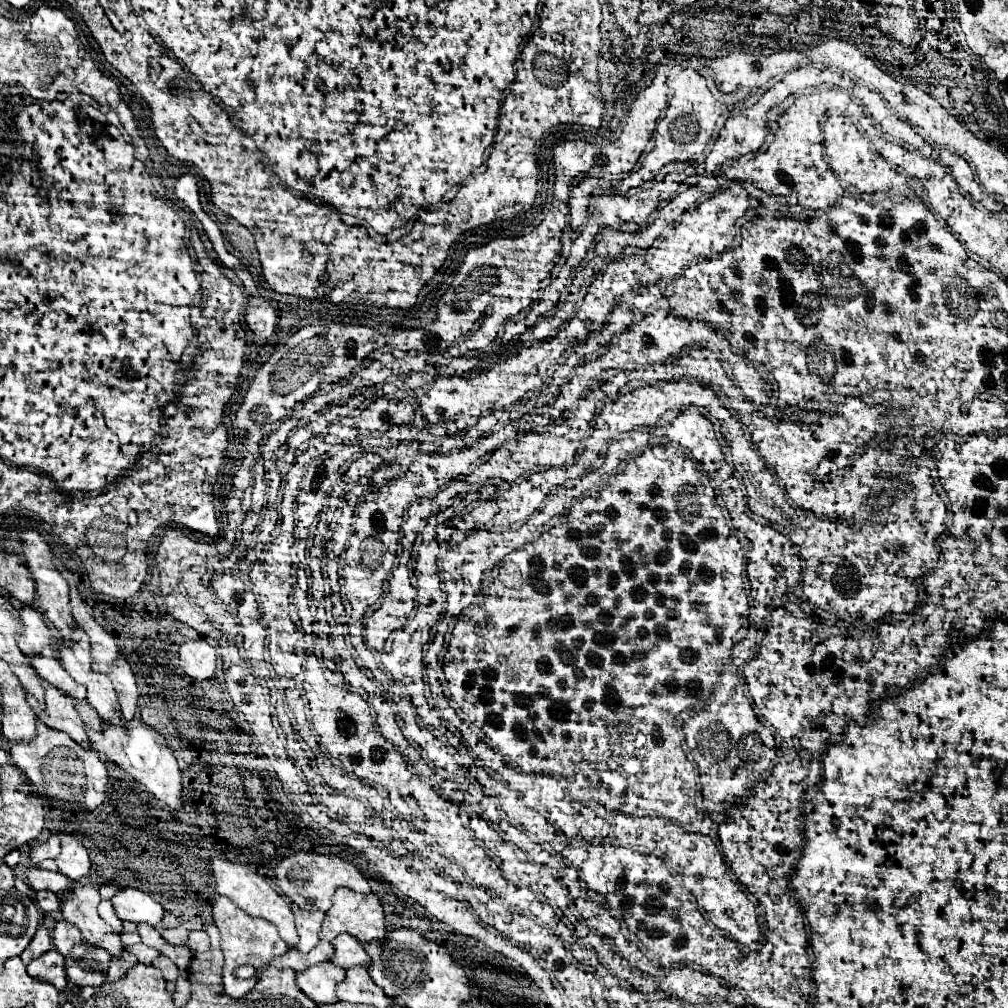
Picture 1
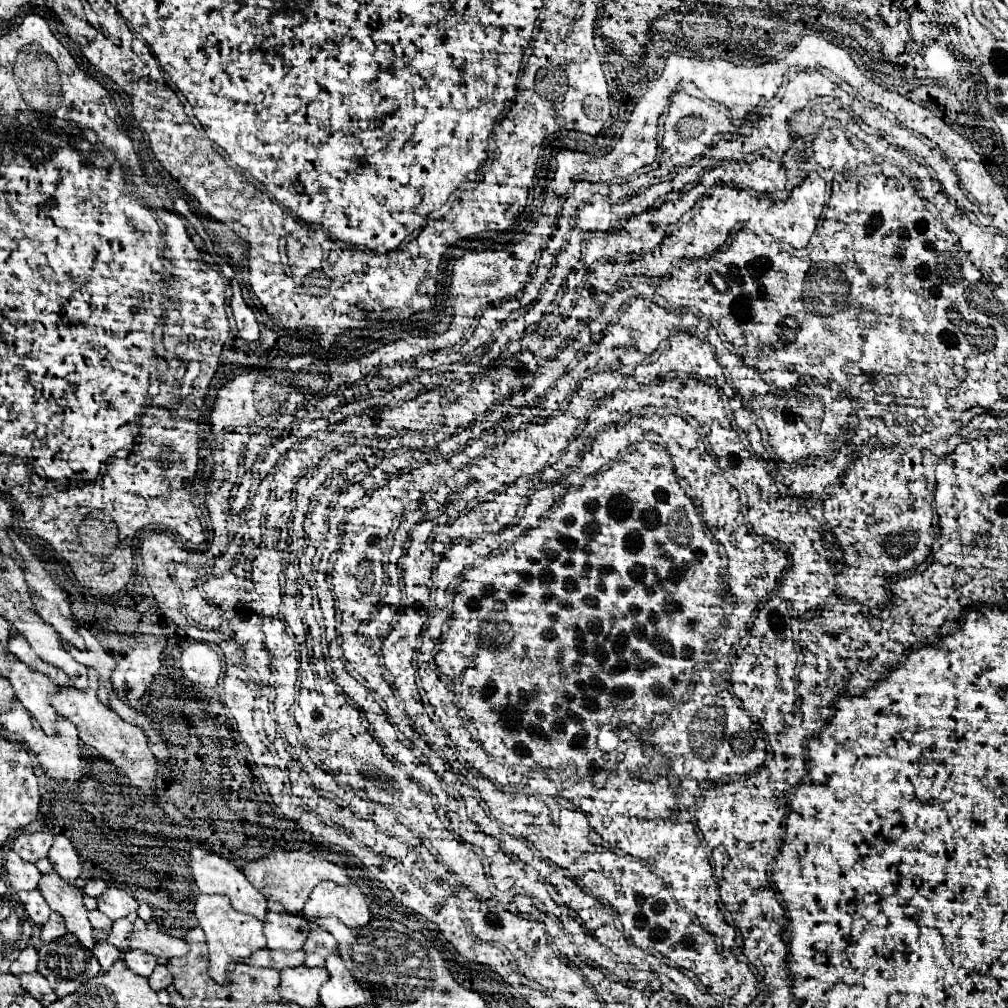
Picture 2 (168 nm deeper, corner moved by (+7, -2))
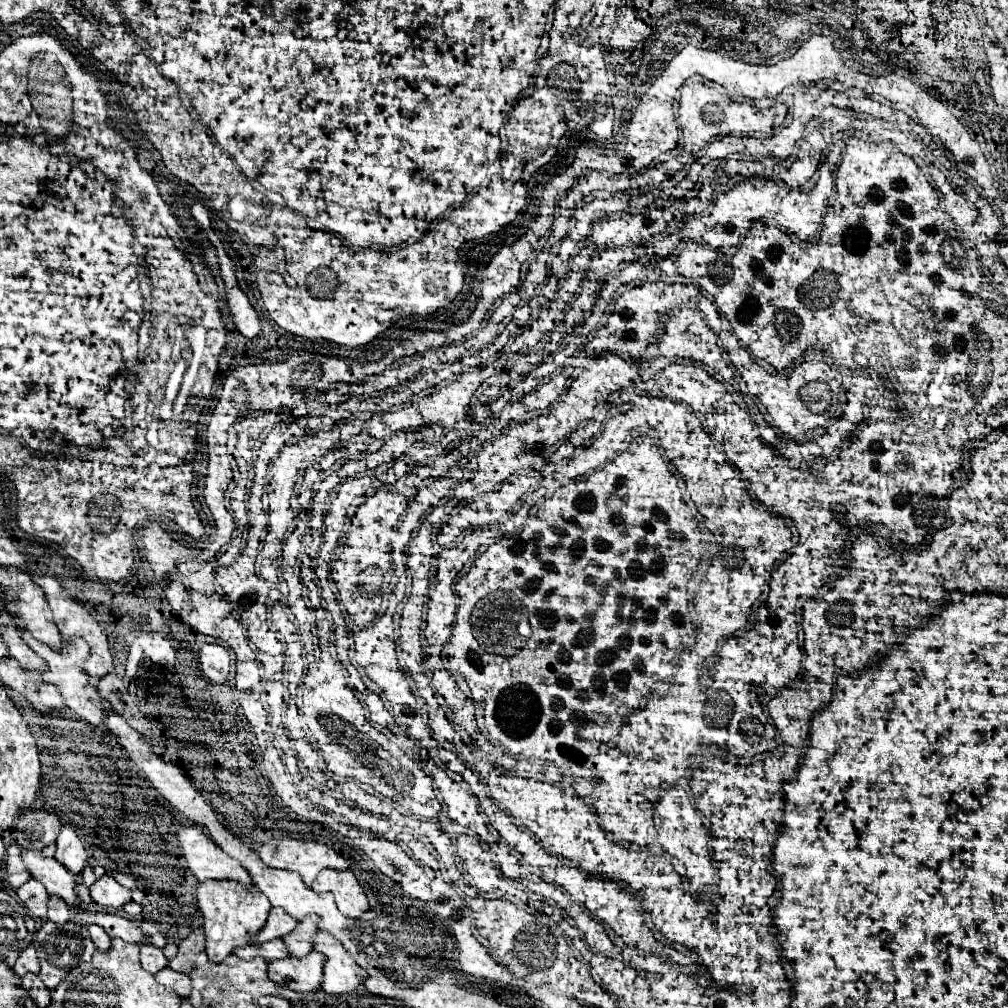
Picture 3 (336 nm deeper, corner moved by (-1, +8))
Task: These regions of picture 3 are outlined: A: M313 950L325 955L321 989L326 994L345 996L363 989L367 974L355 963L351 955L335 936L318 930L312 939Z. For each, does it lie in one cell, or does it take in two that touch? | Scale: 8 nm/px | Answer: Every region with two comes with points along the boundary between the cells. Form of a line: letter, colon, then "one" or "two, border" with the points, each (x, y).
A: one

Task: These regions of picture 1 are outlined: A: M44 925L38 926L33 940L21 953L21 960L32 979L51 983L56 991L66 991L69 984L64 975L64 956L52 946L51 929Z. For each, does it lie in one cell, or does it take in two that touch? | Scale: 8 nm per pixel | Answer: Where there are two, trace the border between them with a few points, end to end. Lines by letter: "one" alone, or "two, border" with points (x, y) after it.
A: two, border (53, 947), (38, 957), (33, 958), (26, 965)

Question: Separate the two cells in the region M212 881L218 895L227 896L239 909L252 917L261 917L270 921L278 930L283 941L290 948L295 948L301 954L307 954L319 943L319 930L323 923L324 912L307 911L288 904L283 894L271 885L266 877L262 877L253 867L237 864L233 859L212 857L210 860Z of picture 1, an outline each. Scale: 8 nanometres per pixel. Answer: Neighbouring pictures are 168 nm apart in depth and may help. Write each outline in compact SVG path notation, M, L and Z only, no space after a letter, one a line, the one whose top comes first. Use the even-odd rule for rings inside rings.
M212 857L210 860L212 870L212 881L218 895L227 896L239 909L248 913L252 917L261 917L270 921L278 930L283 941L290 948L294 948L298 940L295 928L292 905L288 904L283 894L278 892L275 885L271 885L266 877L262 877L253 867L244 864L237 864L233 859Z
M292 905L292 911L298 934L294 948L301 954L307 954L308 951L311 951L311 948L319 943L319 930L323 923L324 912L307 911L296 908L294 905Z

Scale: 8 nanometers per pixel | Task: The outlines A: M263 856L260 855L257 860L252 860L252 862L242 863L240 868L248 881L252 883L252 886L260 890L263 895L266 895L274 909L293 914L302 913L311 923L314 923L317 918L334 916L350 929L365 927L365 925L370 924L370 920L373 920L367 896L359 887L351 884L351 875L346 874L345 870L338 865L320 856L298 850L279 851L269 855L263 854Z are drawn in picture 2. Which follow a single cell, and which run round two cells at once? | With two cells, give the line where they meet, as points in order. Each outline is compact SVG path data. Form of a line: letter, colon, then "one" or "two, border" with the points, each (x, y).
A: two, border (350, 884), (321, 881), (308, 894), (302, 912)

